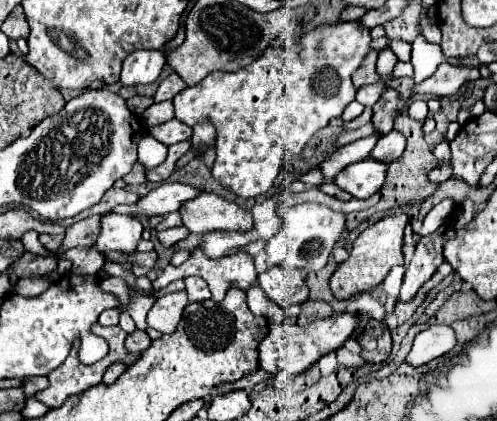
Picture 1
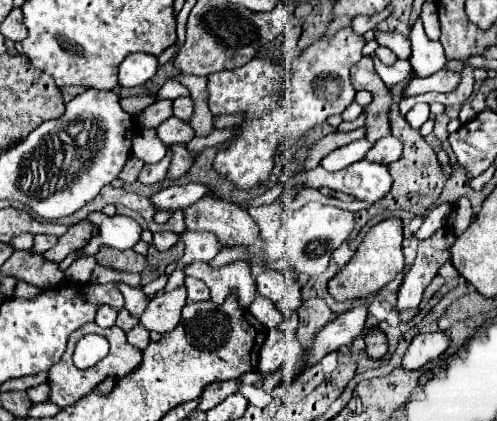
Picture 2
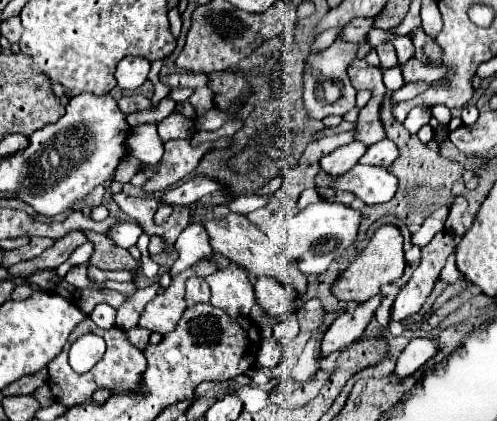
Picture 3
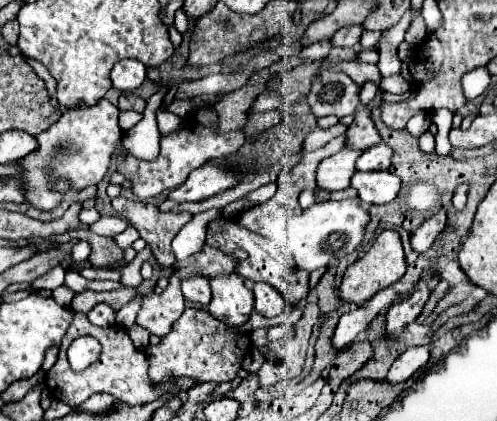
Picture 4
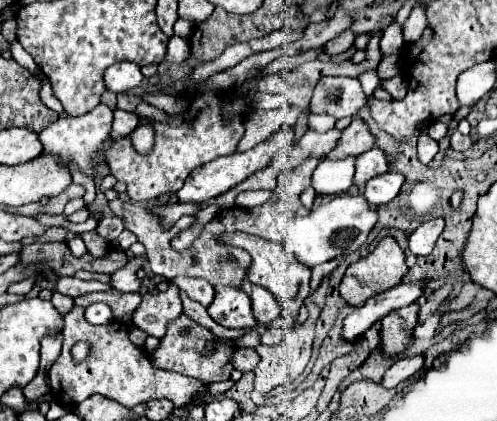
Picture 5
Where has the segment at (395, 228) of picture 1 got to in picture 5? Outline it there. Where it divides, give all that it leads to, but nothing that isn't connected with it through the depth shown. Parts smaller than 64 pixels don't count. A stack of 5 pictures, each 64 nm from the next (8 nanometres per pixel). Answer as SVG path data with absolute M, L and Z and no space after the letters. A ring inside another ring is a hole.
M384 238L376 250L372 254L368 254L364 258L364 262L356 262L356 264L350 264L346 274L344 274L344 280L340 284L340 296L346 300L346 304L350 306L364 306L364 302L380 292L386 292L388 288L394 288L402 282L404 274L408 272L408 266L406 266L406 260L404 260L404 252L400 250L398 242L394 238Z

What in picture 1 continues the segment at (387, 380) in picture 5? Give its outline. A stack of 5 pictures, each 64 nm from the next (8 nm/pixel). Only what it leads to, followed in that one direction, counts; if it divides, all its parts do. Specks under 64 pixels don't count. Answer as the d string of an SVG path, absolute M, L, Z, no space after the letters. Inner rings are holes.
M436 324L426 330L422 330L412 344L412 350L406 356L406 362L410 366L422 366L428 364L434 358L444 356L456 346L454 330L446 324Z

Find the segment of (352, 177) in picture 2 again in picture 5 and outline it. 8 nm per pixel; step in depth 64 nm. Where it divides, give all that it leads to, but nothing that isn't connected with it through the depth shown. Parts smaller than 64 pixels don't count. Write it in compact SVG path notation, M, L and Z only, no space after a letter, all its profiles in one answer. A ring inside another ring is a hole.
M386 172L382 176L368 180L366 188L362 190L362 196L366 196L366 200L372 206L382 206L398 196L402 184L404 184L404 176L400 172Z

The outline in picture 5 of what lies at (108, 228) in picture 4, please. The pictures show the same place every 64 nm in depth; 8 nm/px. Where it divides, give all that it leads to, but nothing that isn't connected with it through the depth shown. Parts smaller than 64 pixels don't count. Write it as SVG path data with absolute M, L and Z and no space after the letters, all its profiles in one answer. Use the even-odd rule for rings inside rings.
M104 216L104 218L100 220L98 228L96 228L96 232L98 232L104 240L108 240L108 242L114 242L114 240L120 236L122 230L124 230L124 224L122 224L122 220L116 218L116 216Z

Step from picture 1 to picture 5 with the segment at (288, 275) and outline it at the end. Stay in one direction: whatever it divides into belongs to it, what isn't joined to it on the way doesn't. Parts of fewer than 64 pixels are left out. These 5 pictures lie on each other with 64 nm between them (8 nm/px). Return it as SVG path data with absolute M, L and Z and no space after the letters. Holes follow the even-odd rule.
M252 286L250 300L252 300L254 318L258 320L258 324L266 326L266 324L270 324L272 320L276 320L280 316L280 304L274 300L274 296L266 288Z

